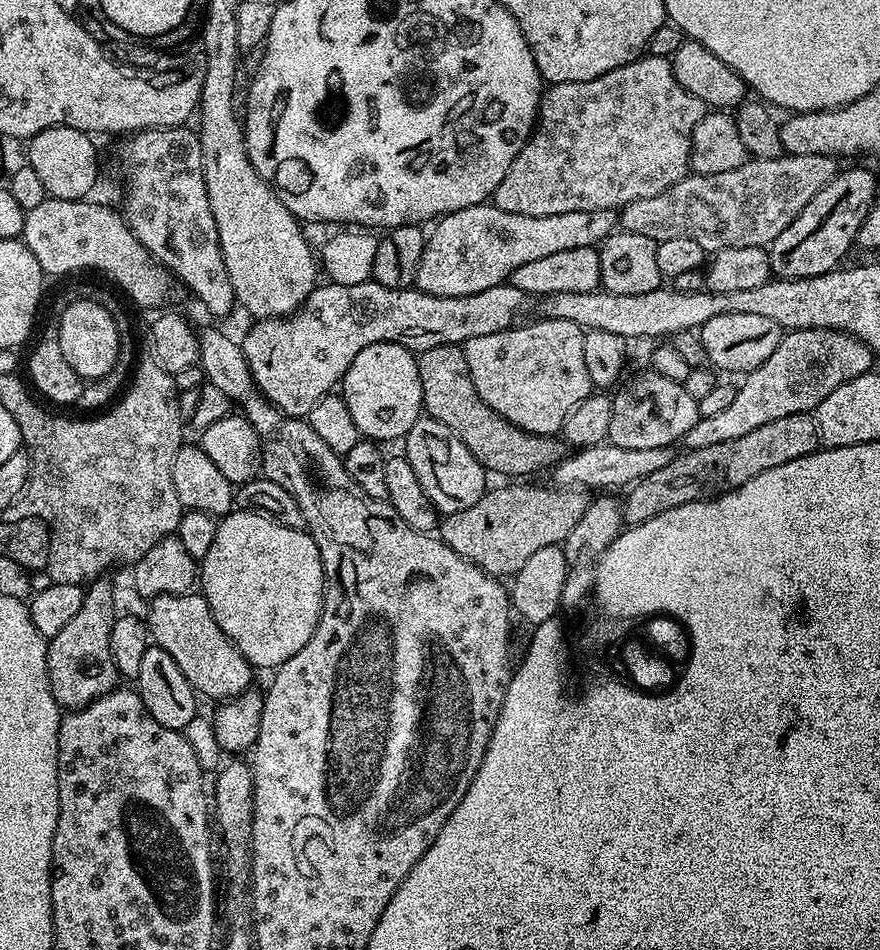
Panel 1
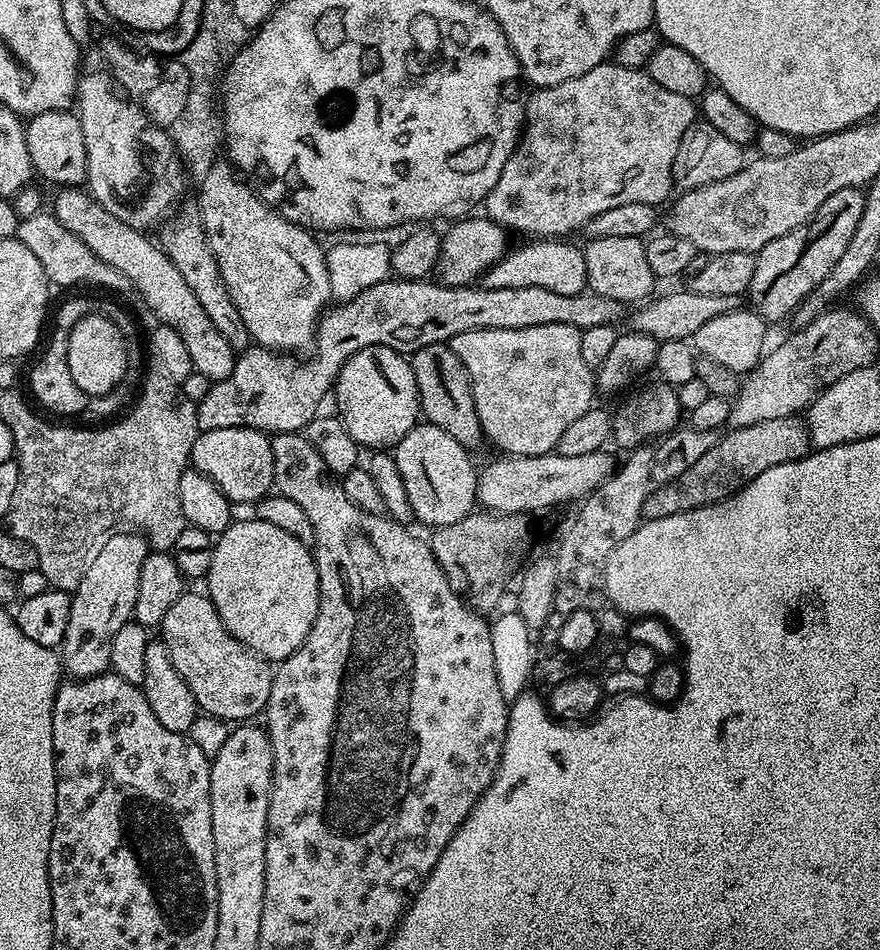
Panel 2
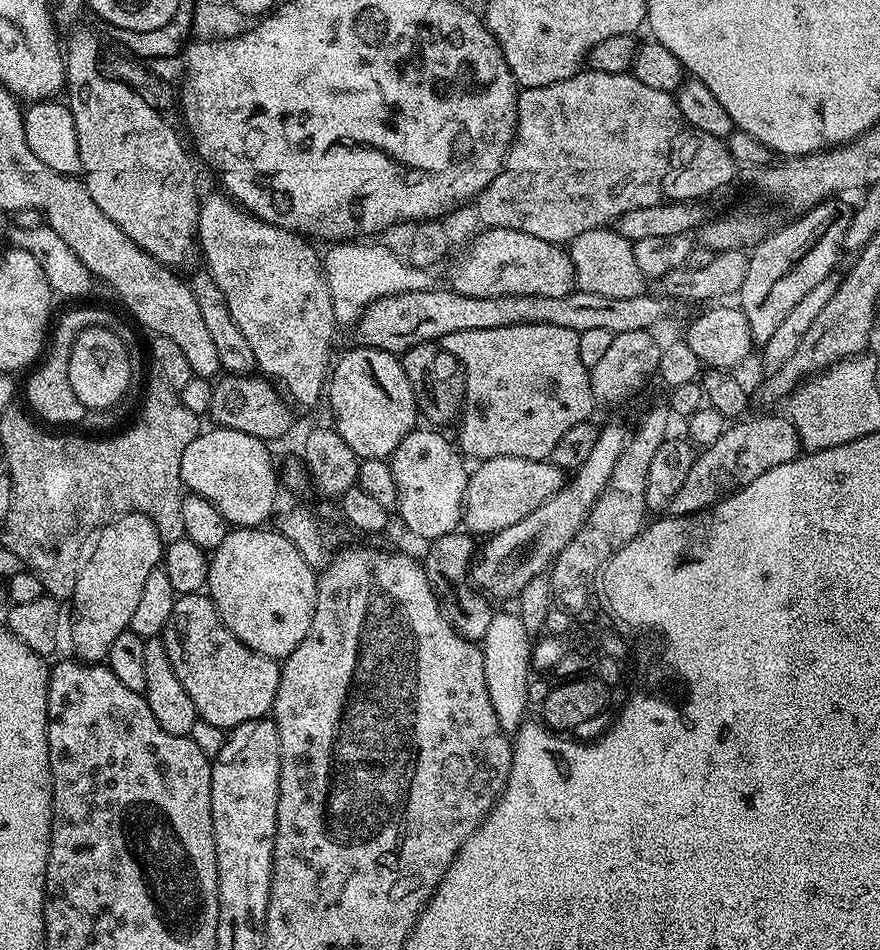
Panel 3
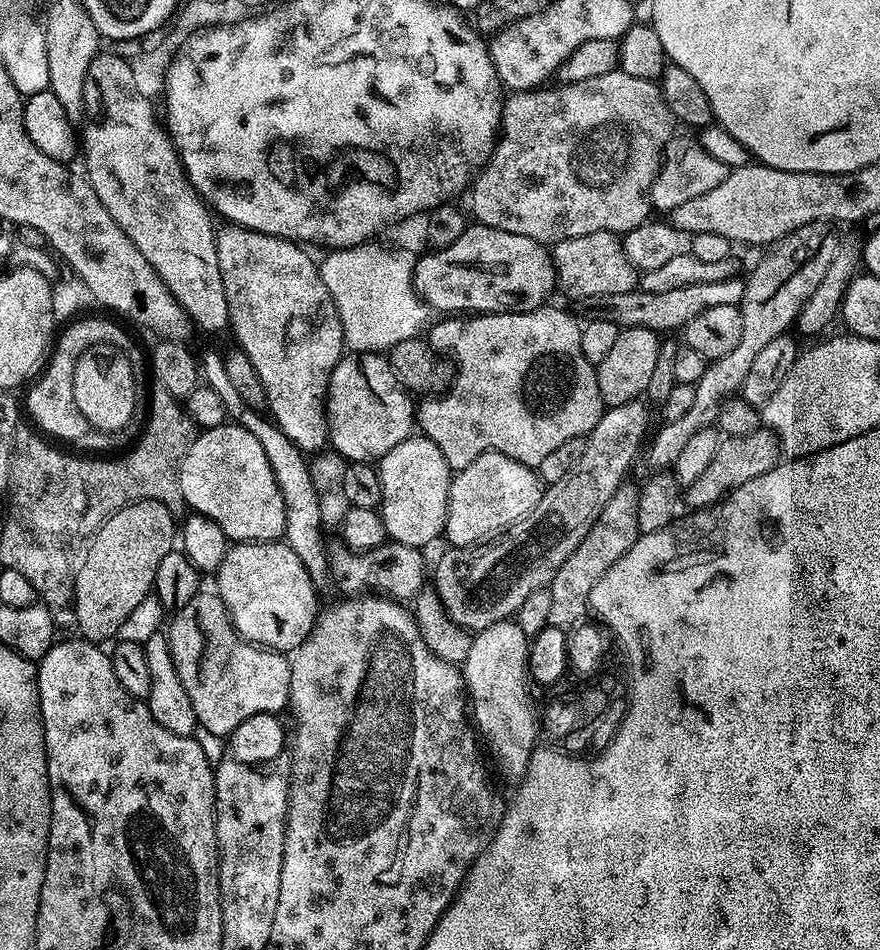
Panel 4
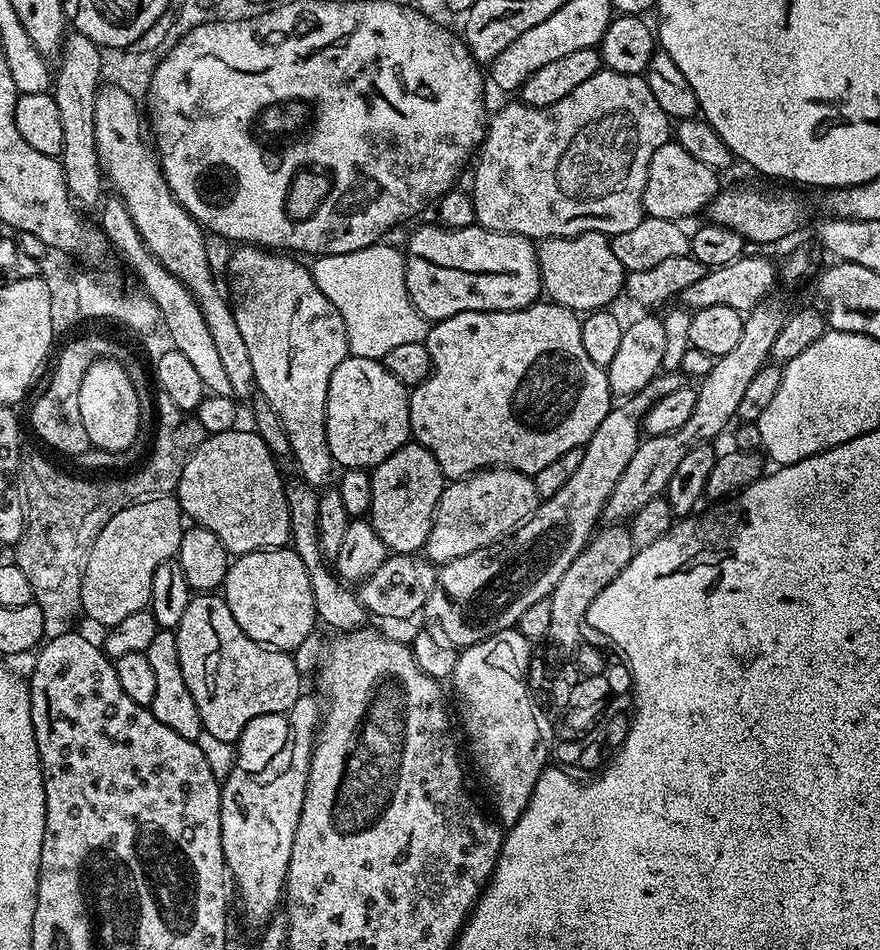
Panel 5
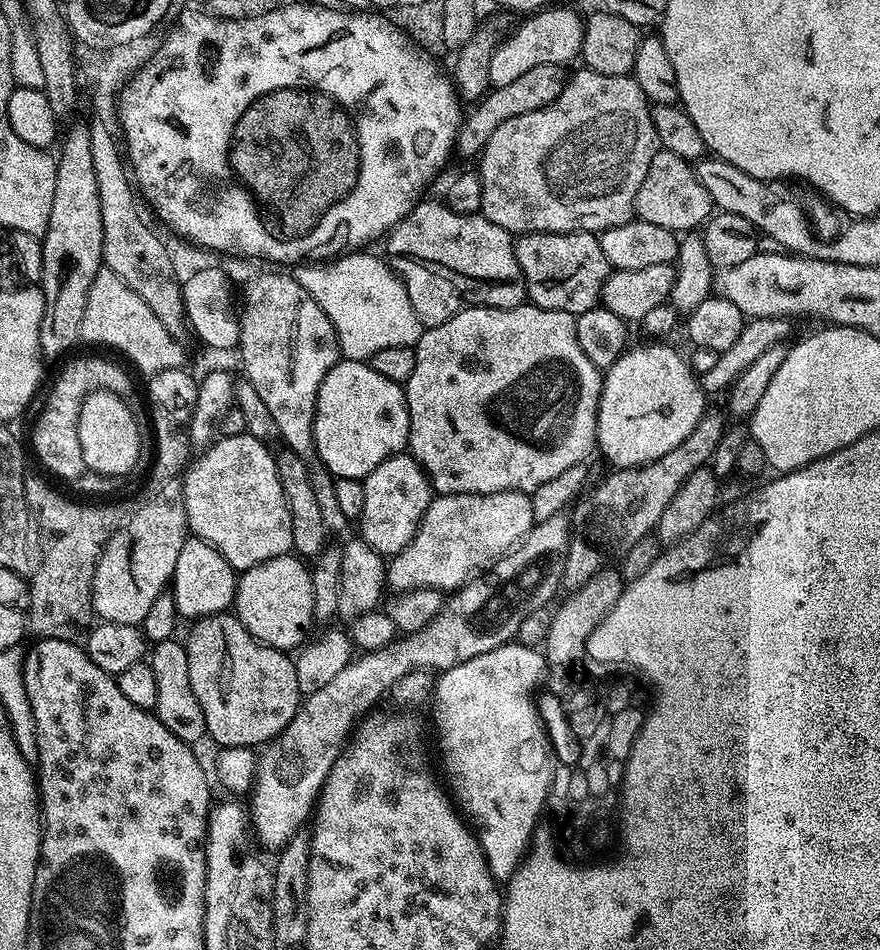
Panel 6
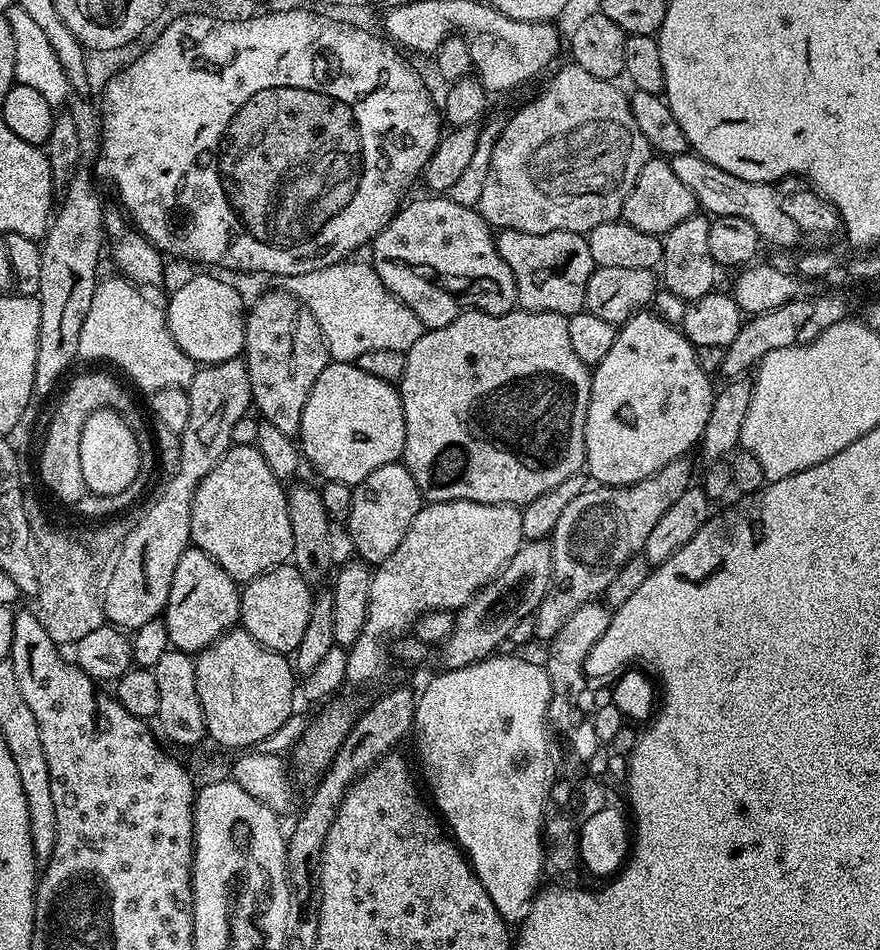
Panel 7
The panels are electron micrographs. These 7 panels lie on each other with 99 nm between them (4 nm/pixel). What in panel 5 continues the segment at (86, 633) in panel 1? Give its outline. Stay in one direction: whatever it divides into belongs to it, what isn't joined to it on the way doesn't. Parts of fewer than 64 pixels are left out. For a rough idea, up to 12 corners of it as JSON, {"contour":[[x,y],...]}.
{"contour":[[175,495],[118,510],[94,538],[82,612],[105,629],[149,607],[180,551]]}

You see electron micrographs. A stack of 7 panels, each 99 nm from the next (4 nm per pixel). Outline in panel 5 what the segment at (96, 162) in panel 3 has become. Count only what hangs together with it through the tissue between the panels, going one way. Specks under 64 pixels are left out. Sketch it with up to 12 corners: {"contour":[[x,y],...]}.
{"contour":[[116,89],[94,100],[103,179],[149,254],[192,292],[233,397],[257,391],[205,229],[168,189]]}

